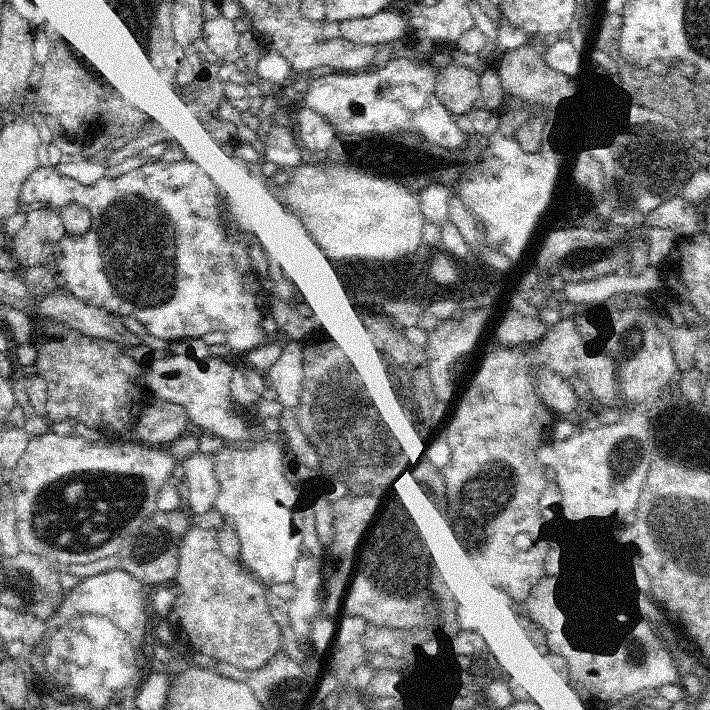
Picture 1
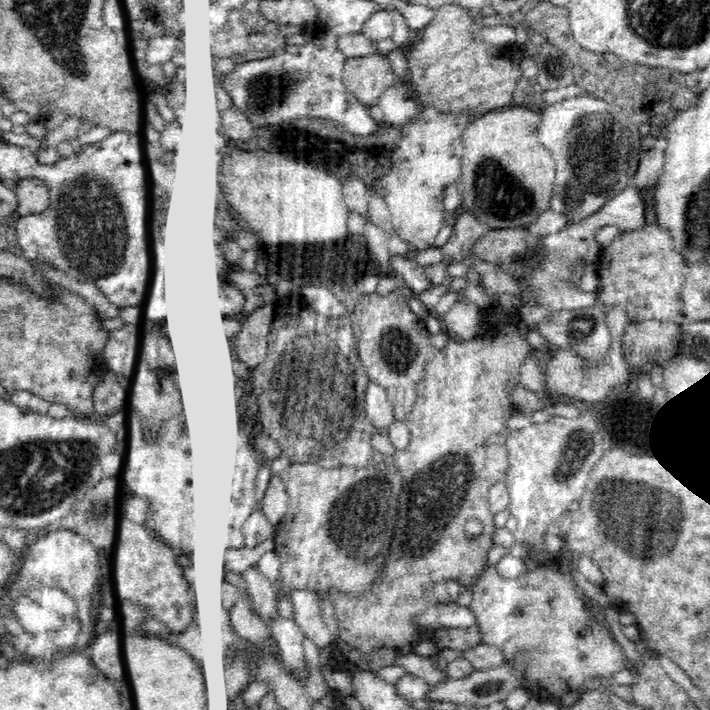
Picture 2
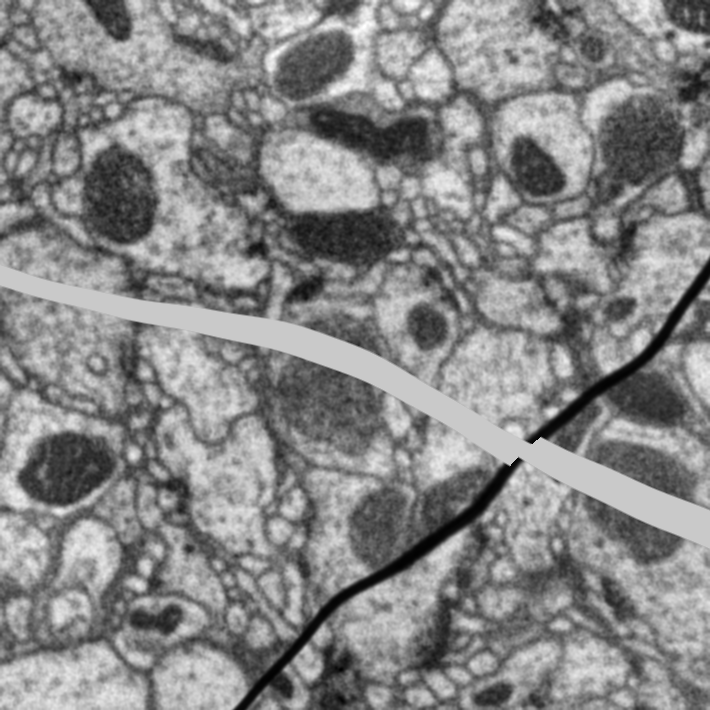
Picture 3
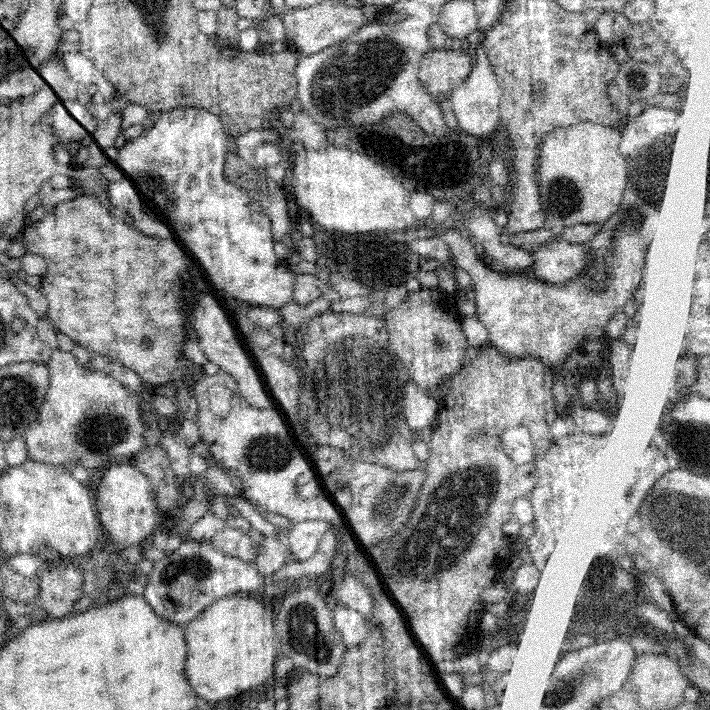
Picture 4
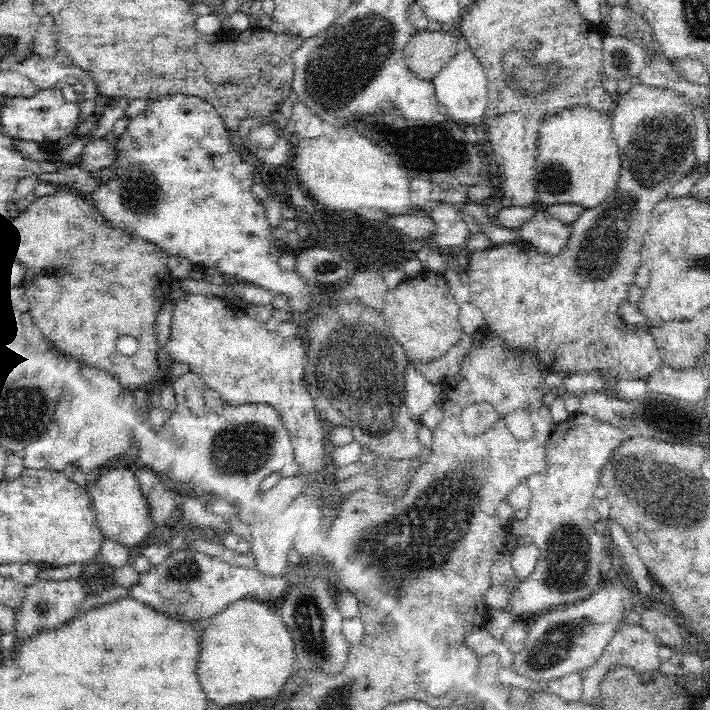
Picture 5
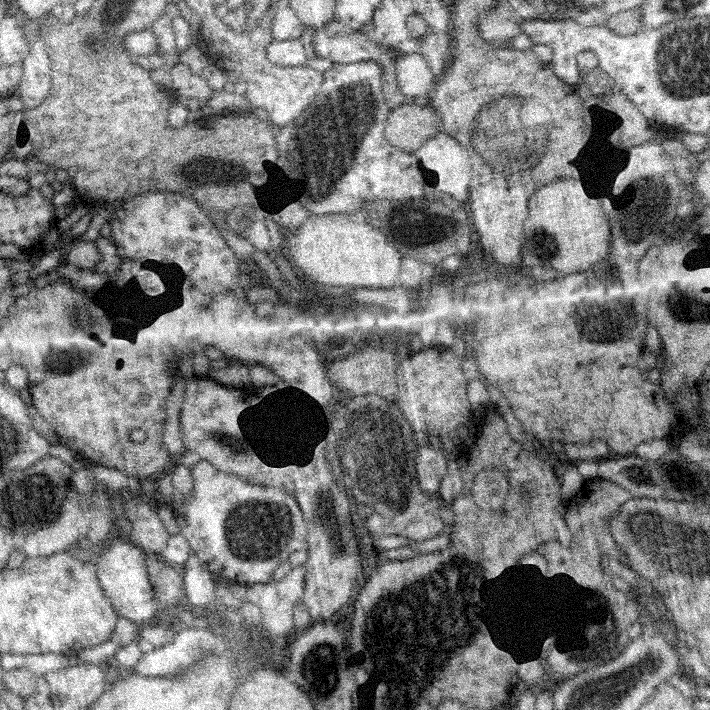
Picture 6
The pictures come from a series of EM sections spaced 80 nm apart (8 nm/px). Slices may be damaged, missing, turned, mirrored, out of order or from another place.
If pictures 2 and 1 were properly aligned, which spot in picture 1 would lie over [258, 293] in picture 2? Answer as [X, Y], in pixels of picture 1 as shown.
[294, 327]

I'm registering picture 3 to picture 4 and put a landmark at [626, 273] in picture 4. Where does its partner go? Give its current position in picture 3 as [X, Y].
[607, 254]

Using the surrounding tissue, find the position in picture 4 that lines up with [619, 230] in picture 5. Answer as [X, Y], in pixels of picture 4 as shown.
[623, 253]

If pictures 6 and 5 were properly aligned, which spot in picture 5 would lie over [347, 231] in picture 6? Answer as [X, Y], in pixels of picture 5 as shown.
[362, 155]

